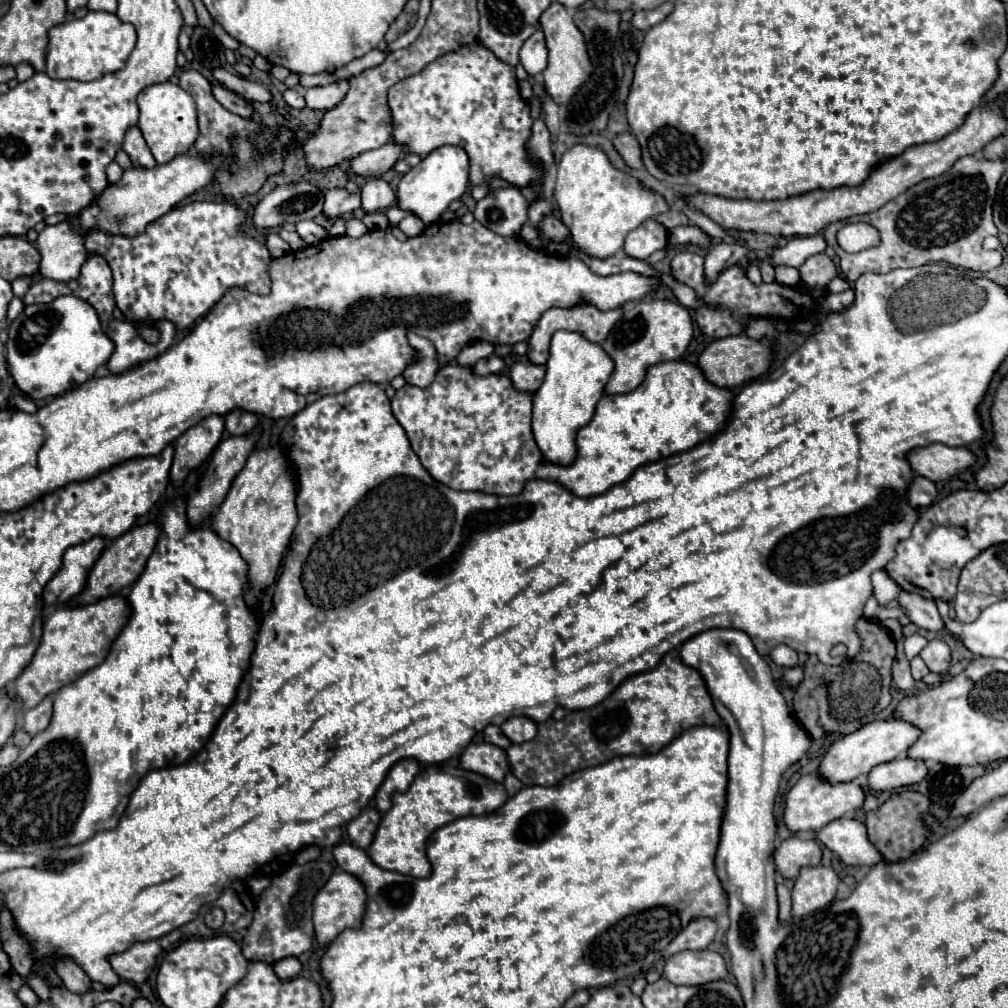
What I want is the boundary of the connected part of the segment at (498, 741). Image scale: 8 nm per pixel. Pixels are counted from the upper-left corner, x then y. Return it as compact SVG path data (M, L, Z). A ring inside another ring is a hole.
M488 726L488 728L484 730L484 740L490 742L490 744L500 746L500 748L504 748L504 750L510 746L510 740L502 734L502 730L500 730L498 726Z

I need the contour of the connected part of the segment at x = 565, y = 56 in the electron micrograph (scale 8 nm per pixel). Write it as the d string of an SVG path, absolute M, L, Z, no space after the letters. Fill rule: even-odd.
M552 2L550 8L540 16L540 30L544 32L546 46L548 46L548 66L544 74L544 90L558 102L568 104L572 94L580 88L580 84L592 74L592 64L586 52L584 36L576 28L572 20L572 12L564 8L560 2Z

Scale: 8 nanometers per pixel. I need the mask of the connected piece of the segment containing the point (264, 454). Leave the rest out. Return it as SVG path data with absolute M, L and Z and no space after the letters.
M280 446L270 450L254 450L244 468L234 478L230 492L218 512L212 516L212 530L228 540L248 564L244 602L254 606L264 590L274 584L280 568L282 554L288 546L292 530L298 522L296 516L296 482Z

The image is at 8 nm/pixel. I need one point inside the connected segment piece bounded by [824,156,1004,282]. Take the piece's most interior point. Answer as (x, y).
(945, 219)

